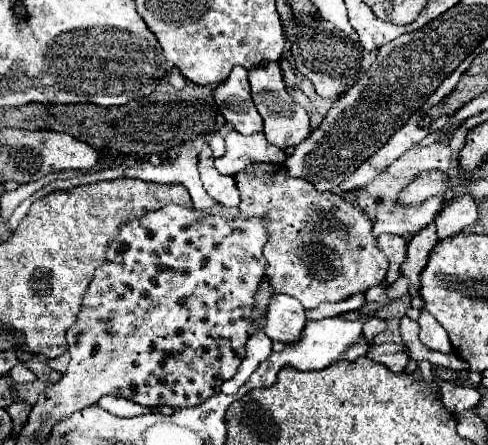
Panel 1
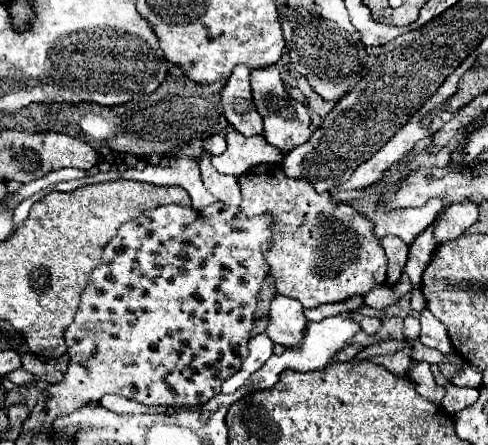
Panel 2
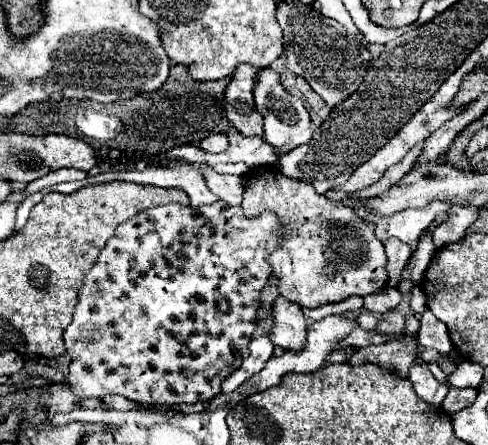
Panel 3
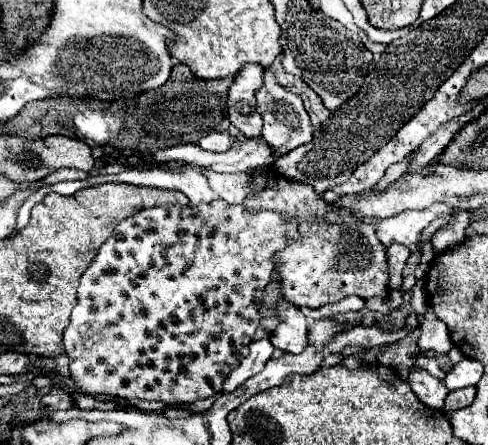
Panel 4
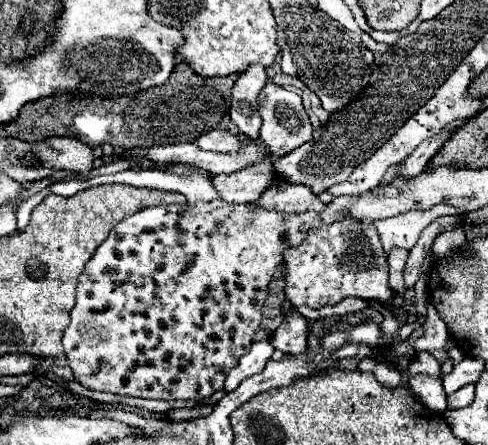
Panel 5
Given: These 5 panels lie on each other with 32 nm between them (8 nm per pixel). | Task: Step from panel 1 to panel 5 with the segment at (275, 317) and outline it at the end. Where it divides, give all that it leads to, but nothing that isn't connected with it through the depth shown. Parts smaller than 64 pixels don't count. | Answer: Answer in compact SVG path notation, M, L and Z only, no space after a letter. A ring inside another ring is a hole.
M284 306L282 314L286 318L284 324L278 326L278 330L270 336L270 342L276 350L282 350L284 354L304 354L306 352L306 338L308 338L308 324L306 320L292 308Z

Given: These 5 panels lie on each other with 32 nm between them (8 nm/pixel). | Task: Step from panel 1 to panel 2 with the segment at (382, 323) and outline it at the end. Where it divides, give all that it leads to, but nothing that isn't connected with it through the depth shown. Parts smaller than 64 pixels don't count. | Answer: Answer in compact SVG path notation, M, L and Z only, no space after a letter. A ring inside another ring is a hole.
M353 312L350 317L358 322L362 326L362 330L370 336L374 336L378 332L378 328L382 326L382 322L376 316L366 316L366 314L360 314L360 312Z

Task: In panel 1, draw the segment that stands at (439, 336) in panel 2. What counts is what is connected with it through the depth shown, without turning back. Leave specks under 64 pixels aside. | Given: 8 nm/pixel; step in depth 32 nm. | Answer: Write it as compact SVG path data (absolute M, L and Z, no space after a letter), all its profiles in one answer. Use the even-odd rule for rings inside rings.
M426 310L420 312L420 342L432 350L438 350L438 352L446 352L446 354L452 352L452 344L448 340L446 330Z

